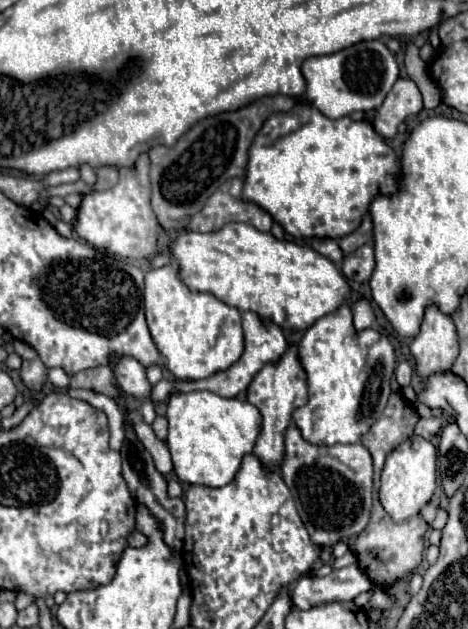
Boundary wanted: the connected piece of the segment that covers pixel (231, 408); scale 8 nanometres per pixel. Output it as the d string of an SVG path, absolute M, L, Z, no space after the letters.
M211 390L175 392L167 404L167 446L181 482L219 488L229 484L241 458L253 450L259 434L259 410L243 398L221 398Z

